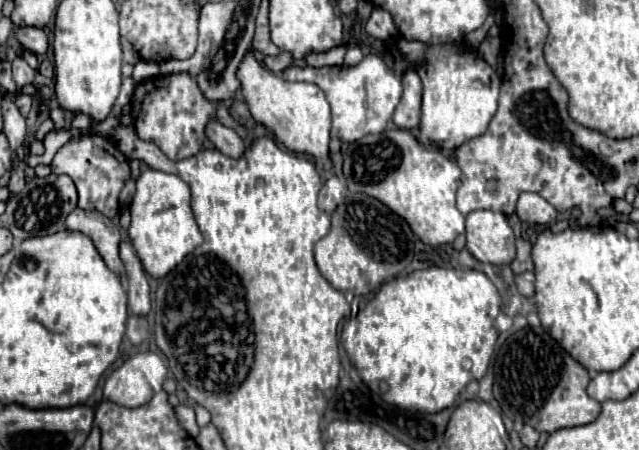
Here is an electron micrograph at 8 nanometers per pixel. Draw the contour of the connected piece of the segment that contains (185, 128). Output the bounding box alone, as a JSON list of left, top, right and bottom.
[131,73,215,161]

